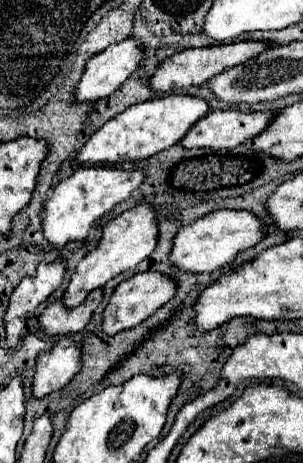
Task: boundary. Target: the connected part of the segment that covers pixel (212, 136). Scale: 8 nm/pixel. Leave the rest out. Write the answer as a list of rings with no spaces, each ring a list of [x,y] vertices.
[[[215,110],[201,118],[181,140],[185,148],[213,148],[233,150],[235,146],[259,136],[275,118],[277,112],[243,112],[243,110]]]

